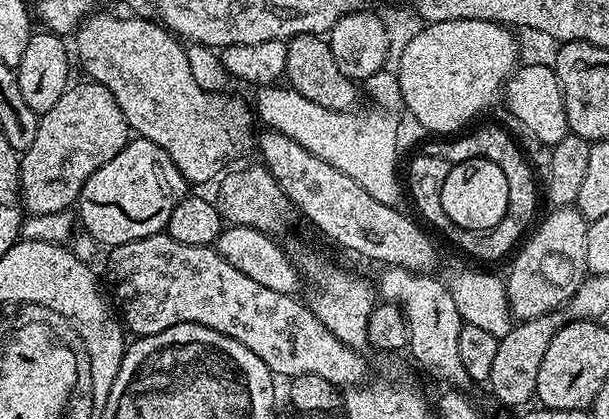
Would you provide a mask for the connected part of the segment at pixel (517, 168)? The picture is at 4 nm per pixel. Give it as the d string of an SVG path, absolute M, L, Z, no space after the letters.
M480 126L477 130L471 130L461 133L459 136L449 137L447 140L432 140L436 142L426 143L425 146L422 146L422 150L425 154L438 156L439 159L448 160L453 164L475 158L485 158L498 164L498 168L502 168L508 185L506 216L502 216L502 220L498 224L494 224L494 228L477 233L475 236L469 236L464 241L463 253L467 257L477 258L480 261L477 263L488 264L484 262L496 262L499 258L504 257L507 259L521 245L522 239L529 233L533 223L537 221L536 209L540 206L540 198L542 202L542 190L541 187L540 190L536 187L536 174L532 171L527 156L520 151L519 144L502 127Z

